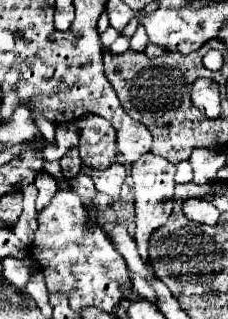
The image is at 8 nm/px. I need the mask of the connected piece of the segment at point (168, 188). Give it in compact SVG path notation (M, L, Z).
M144 154L138 162L130 164L130 176L132 176L132 188L136 194L136 242L138 242L138 252L144 260L148 260L148 240L150 234L166 224L172 206L174 206L174 194L172 194L172 184L174 184L174 174L176 174L176 164L166 162L166 158L156 156L156 154Z

